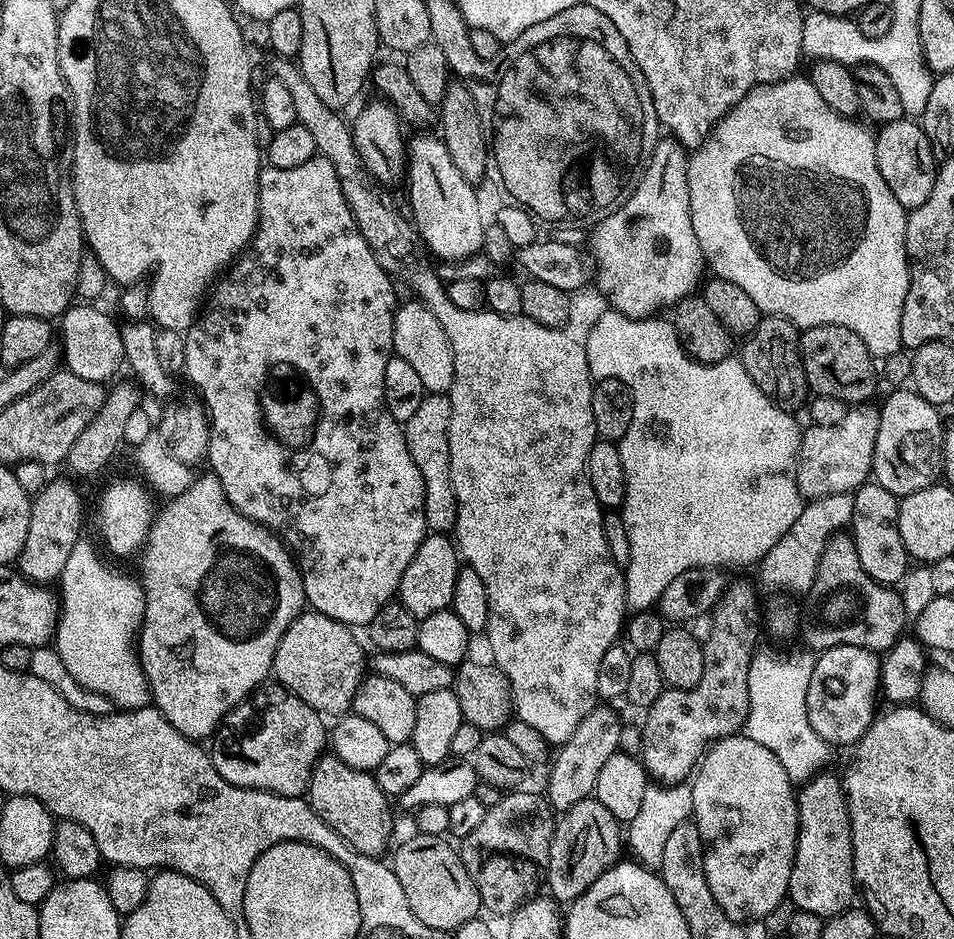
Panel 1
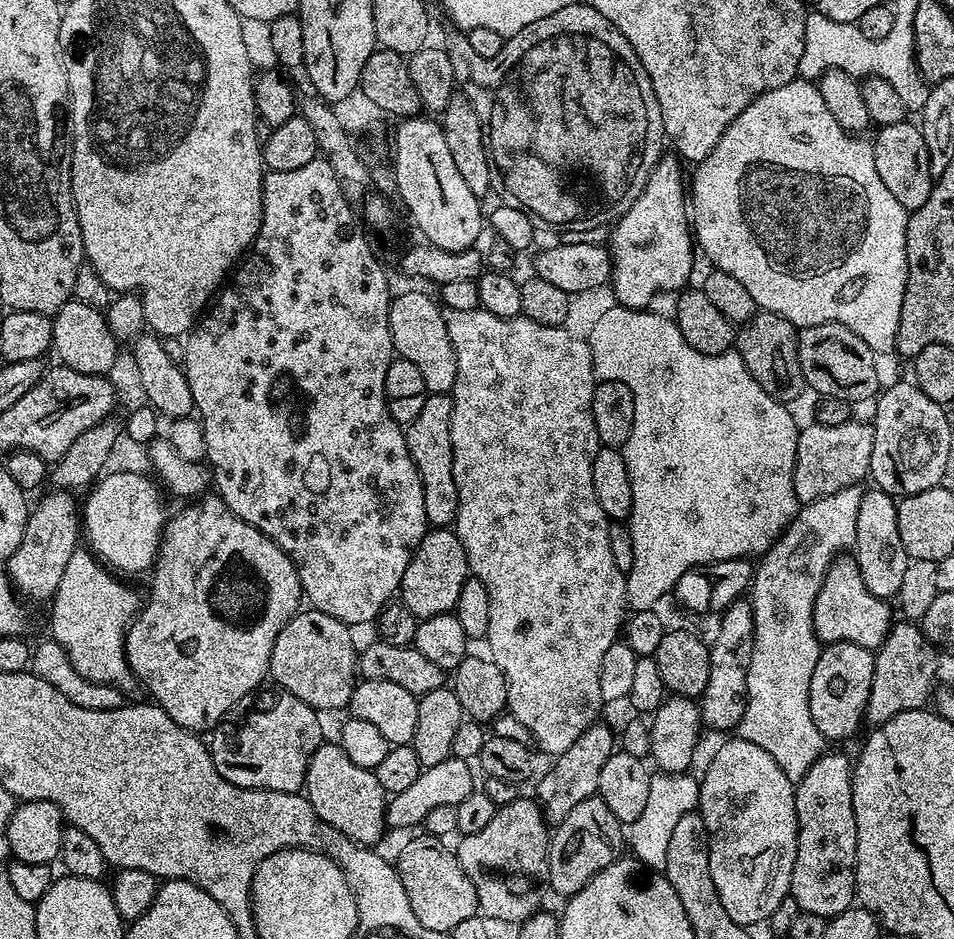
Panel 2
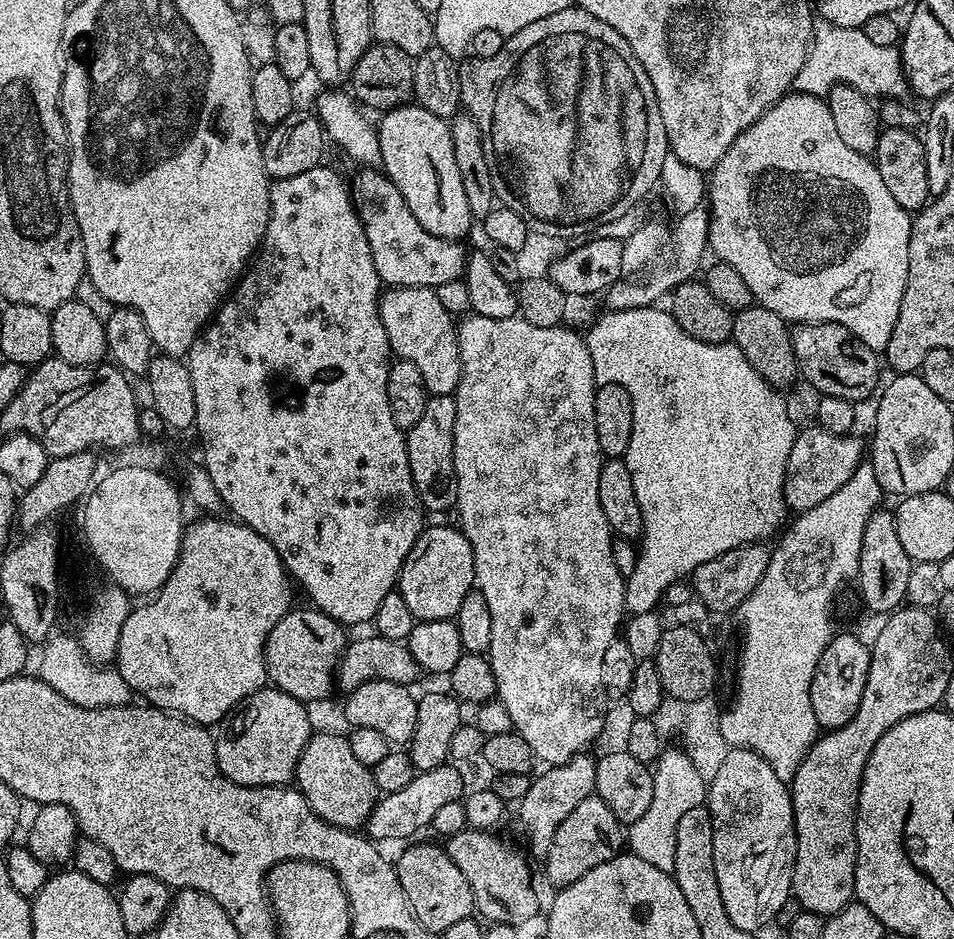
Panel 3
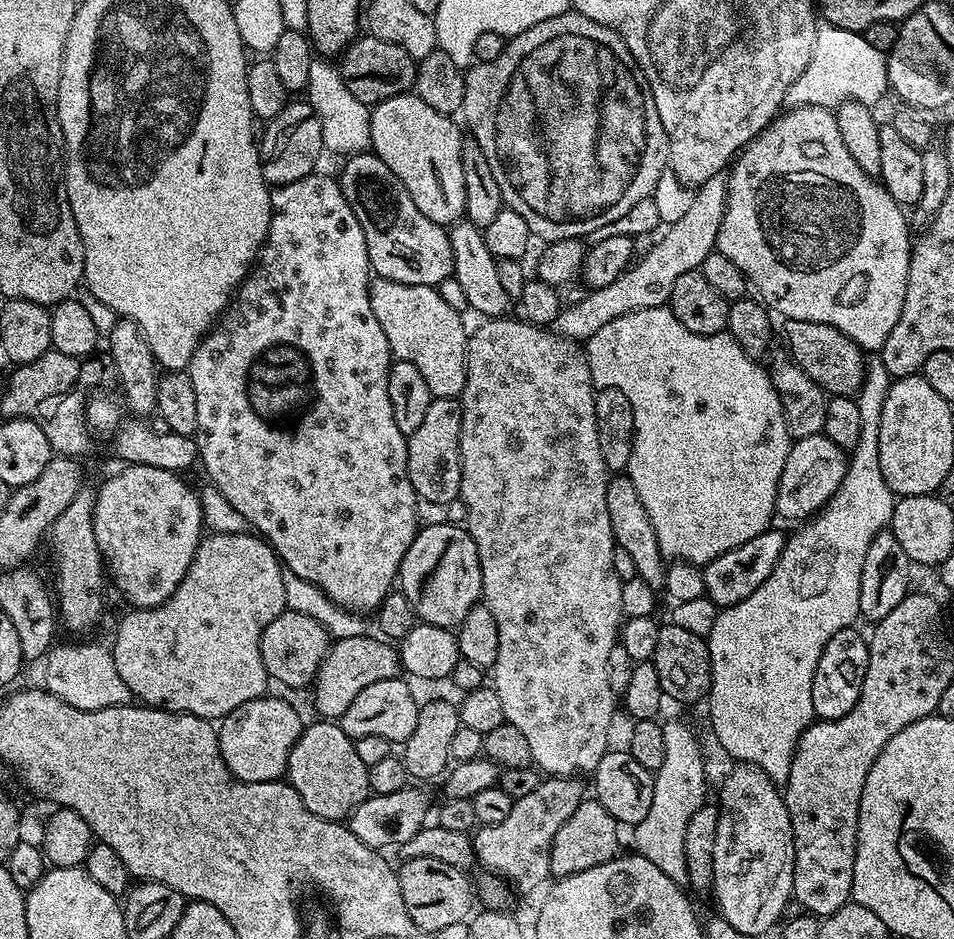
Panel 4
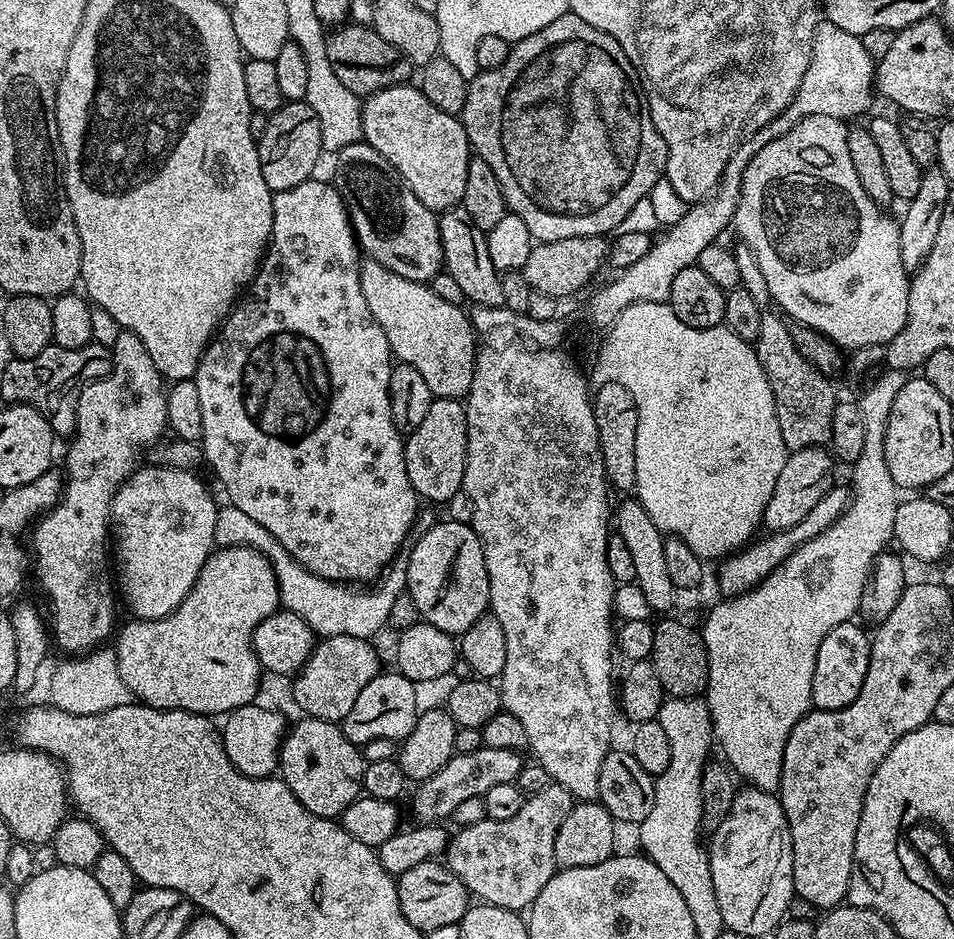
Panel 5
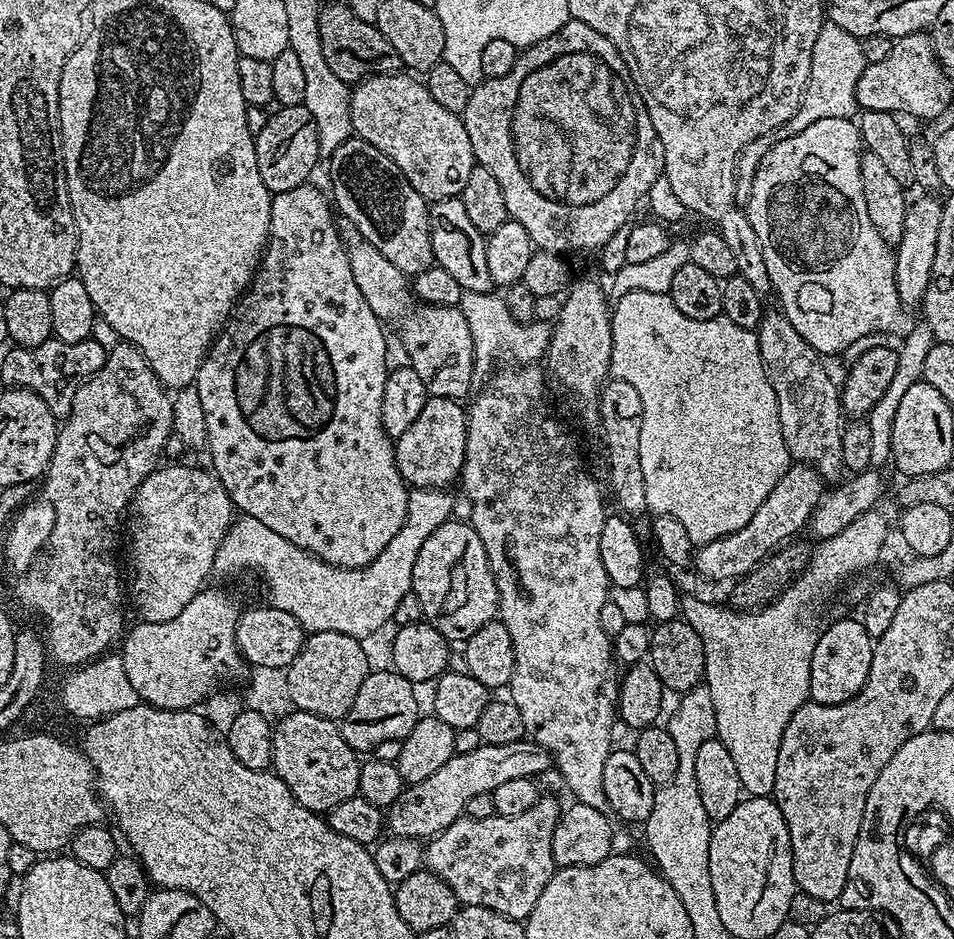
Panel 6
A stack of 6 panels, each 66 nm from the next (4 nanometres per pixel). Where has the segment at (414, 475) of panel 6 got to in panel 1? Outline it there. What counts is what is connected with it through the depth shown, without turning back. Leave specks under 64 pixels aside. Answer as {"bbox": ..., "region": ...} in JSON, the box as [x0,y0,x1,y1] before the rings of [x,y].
{"bbox":[403,394,458,534],"region":[[[426,394],[418,410],[403,424],[406,450],[414,458],[424,479],[424,522],[432,534],[448,534],[456,527],[458,502],[454,494],[454,482],[450,482],[450,398],[446,394]]]}

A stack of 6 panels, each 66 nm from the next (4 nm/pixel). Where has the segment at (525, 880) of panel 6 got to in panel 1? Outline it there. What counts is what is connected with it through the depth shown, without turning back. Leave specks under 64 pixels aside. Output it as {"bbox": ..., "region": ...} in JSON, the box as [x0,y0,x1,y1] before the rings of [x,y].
{"bbox":[546,706,622,810],"region":[[[597,706],[578,722],[578,730],[570,734],[570,738],[564,744],[559,745],[560,752],[551,761],[552,773],[548,776],[548,789],[546,795],[553,809],[566,810],[578,802],[589,799],[596,791],[598,773],[607,760],[614,755],[619,746],[619,734],[622,720],[619,720],[608,708]]]}

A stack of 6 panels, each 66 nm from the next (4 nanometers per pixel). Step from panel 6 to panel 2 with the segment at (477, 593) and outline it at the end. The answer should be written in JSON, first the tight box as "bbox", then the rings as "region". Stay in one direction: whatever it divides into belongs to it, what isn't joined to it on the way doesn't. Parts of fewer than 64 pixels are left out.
{"bbox":[398,527,470,618],"region":[[[433,527],[414,550],[410,566],[406,566],[406,574],[402,574],[398,596],[417,618],[437,616],[455,609],[458,594],[462,594],[462,586],[468,579],[470,569],[466,550],[455,531]]]}

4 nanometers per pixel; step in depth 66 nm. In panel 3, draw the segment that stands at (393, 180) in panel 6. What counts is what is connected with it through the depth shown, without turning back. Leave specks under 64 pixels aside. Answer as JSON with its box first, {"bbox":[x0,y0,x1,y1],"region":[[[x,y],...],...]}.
{"bbox":[350,167,468,289],"region":[[[361,167],[360,173],[350,180],[350,195],[356,205],[362,226],[366,230],[366,242],[370,242],[370,254],[374,258],[374,270],[378,270],[385,285],[397,288],[436,289],[446,282],[461,279],[468,261],[463,243],[438,238],[418,226],[418,218],[410,214],[406,198],[383,171]]]}

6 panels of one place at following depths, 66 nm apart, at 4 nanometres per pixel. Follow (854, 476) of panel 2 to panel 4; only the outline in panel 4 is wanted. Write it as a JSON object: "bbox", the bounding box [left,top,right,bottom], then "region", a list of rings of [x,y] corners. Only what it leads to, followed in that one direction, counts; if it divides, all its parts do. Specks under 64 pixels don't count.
{"bbox":[776,434,847,522],"region":[[[819,434],[797,439],[786,458],[786,466],[782,466],[782,478],[778,478],[776,516],[795,522],[804,522],[815,516],[836,493],[847,469],[845,449],[834,446],[828,436]]]}

